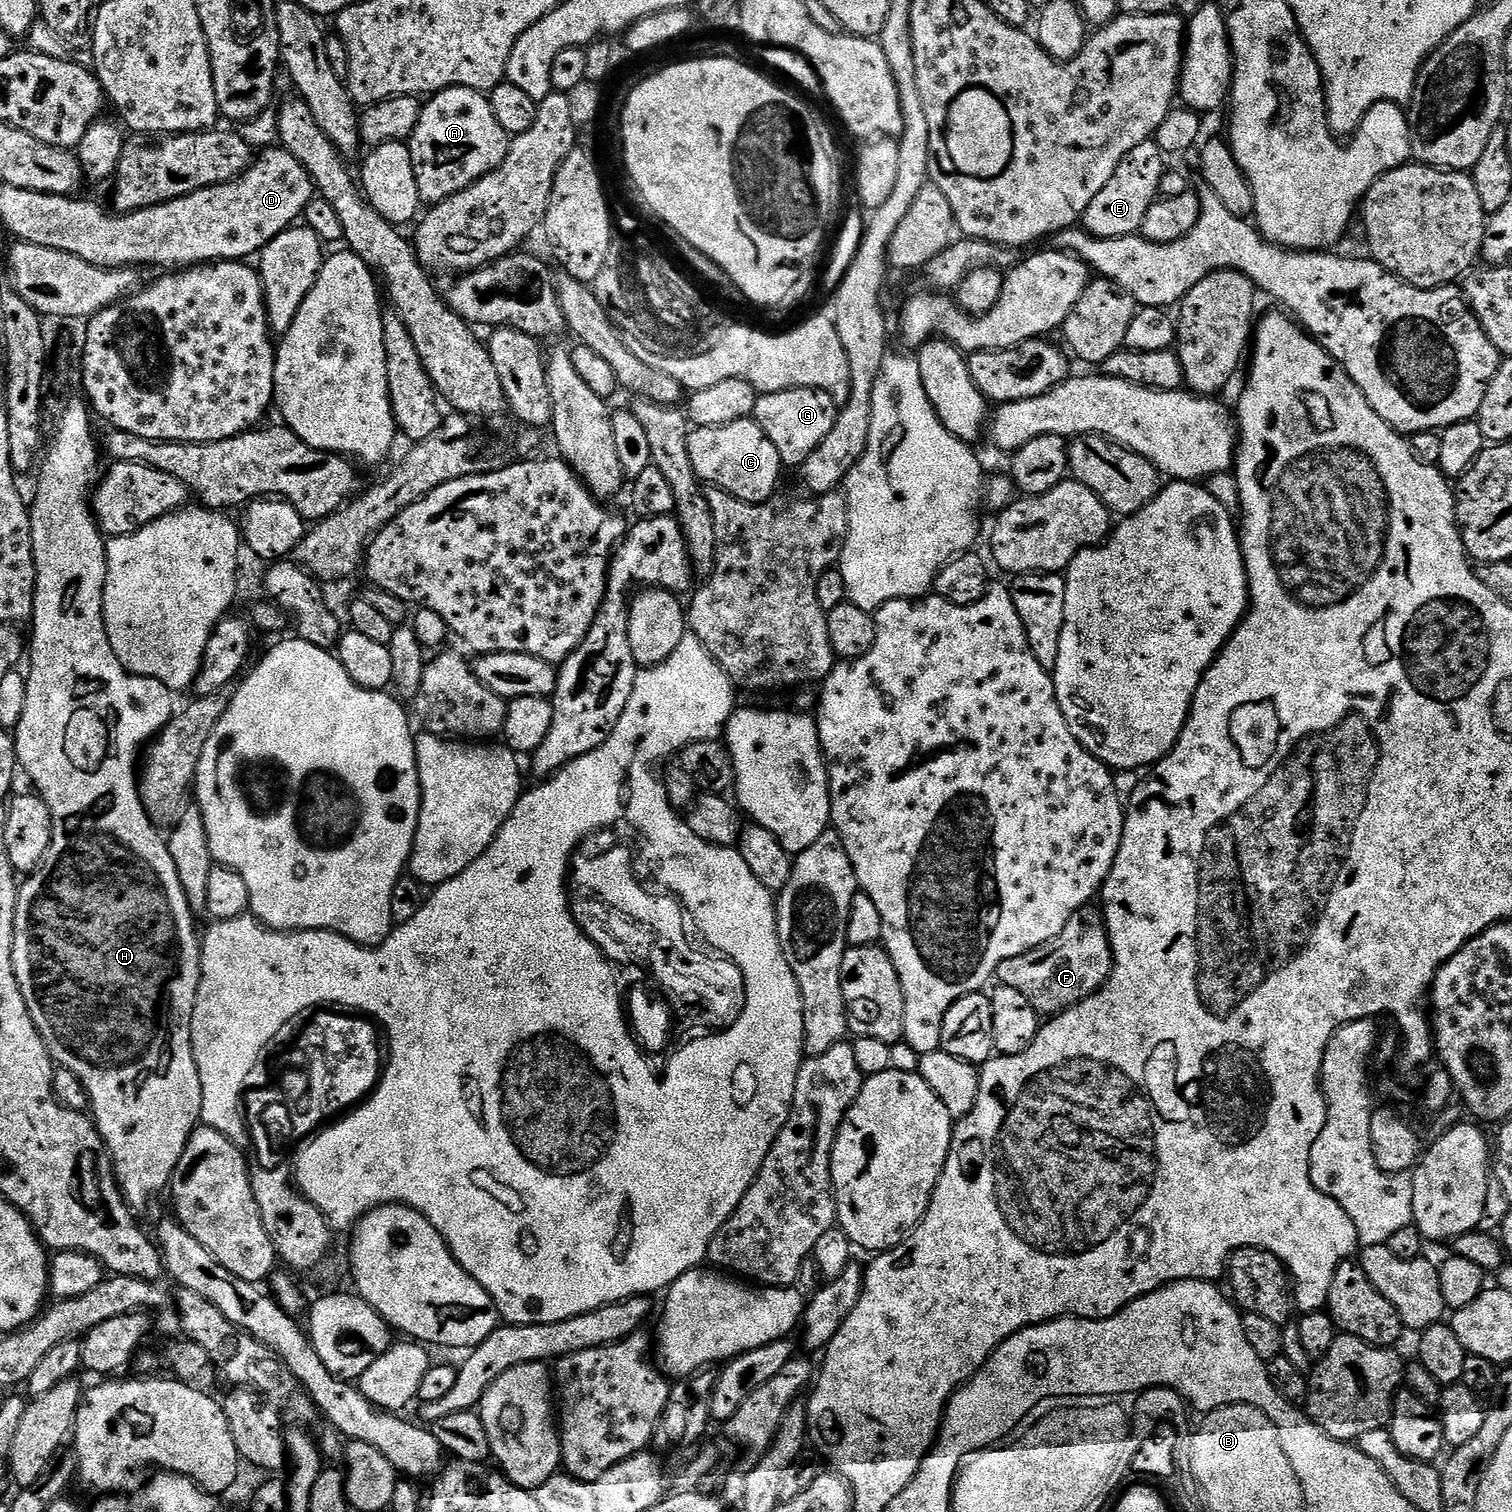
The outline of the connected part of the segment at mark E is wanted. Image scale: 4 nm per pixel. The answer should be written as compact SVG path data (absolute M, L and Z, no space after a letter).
M1155 139L1142 142L1142 146L1134 146L1122 162L1118 162L1118 170L1110 177L1110 182L1102 186L1102 191L1086 206L1082 227L1091 236L1098 238L1122 238L1139 233L1142 218L1146 218L1146 210L1160 196L1159 183L1166 173L1164 167L1166 154L1156 145Z

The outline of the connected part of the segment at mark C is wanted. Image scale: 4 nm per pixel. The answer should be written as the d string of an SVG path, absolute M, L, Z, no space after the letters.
M749 418L730 422L726 426L693 427L688 433L690 462L705 485L729 492L748 504L763 504L773 499L782 465L774 442L762 434L756 421Z

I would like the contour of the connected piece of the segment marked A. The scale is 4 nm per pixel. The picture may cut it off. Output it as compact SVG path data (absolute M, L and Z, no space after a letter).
M443 88L429 100L432 101L420 109L418 126L414 126L414 134L407 145L414 166L414 178L418 182L418 194L425 205L431 206L440 204L447 196L466 190L493 172L508 156L510 137L506 130L502 130L498 118L494 118L494 110L490 110L490 102L485 93L475 92L472 88Z

